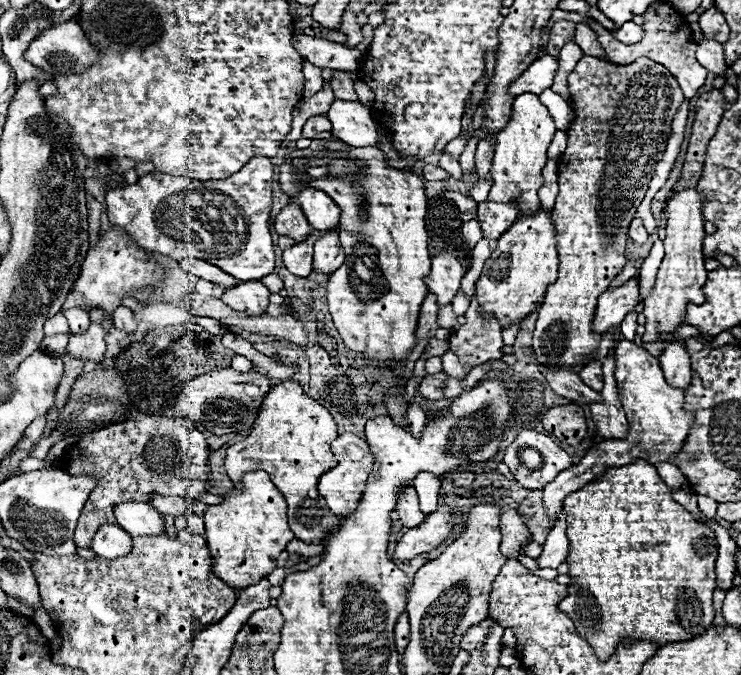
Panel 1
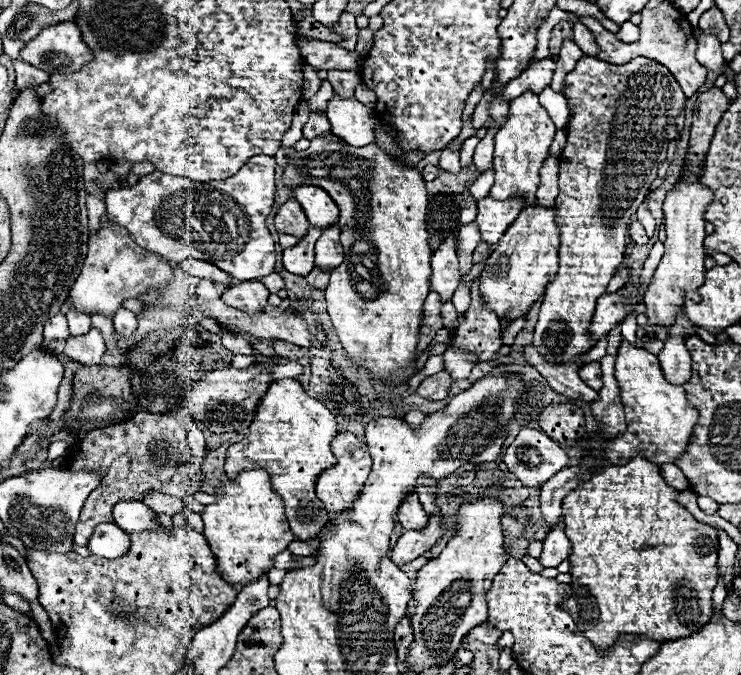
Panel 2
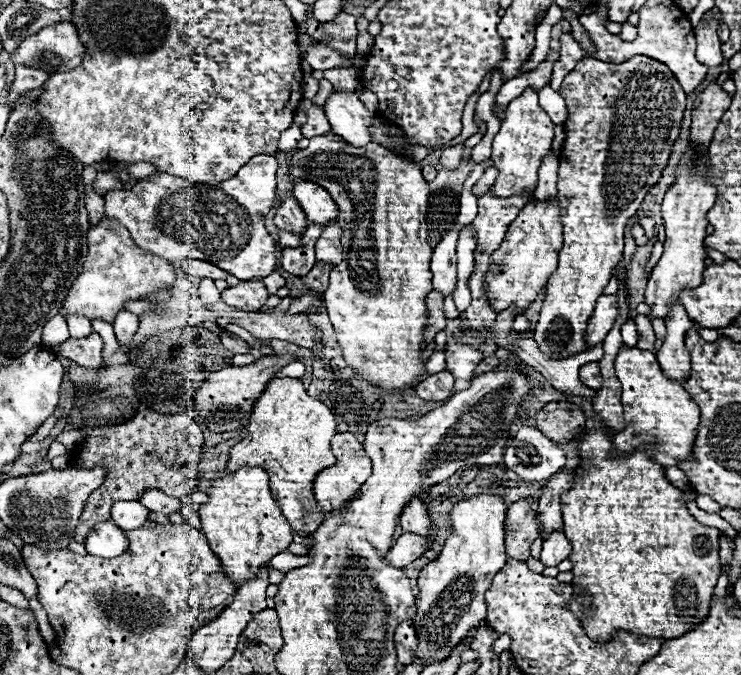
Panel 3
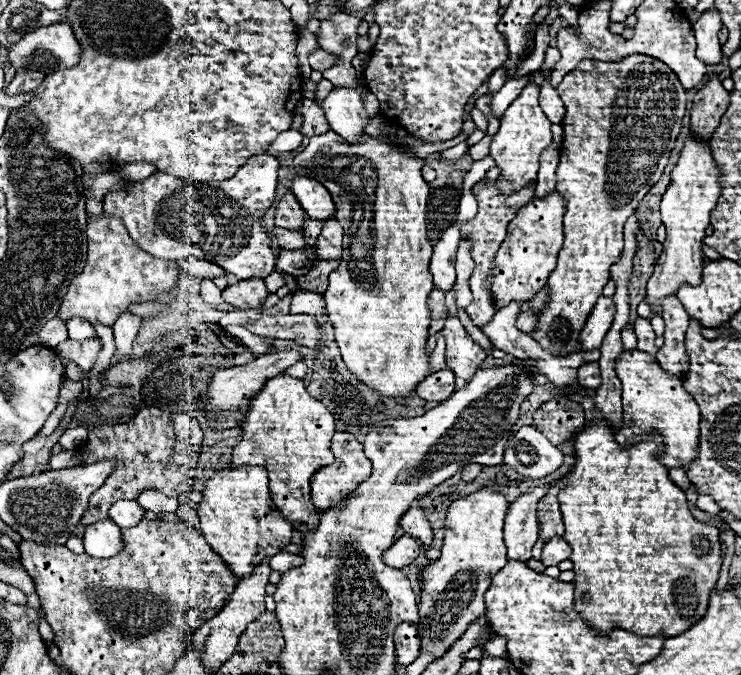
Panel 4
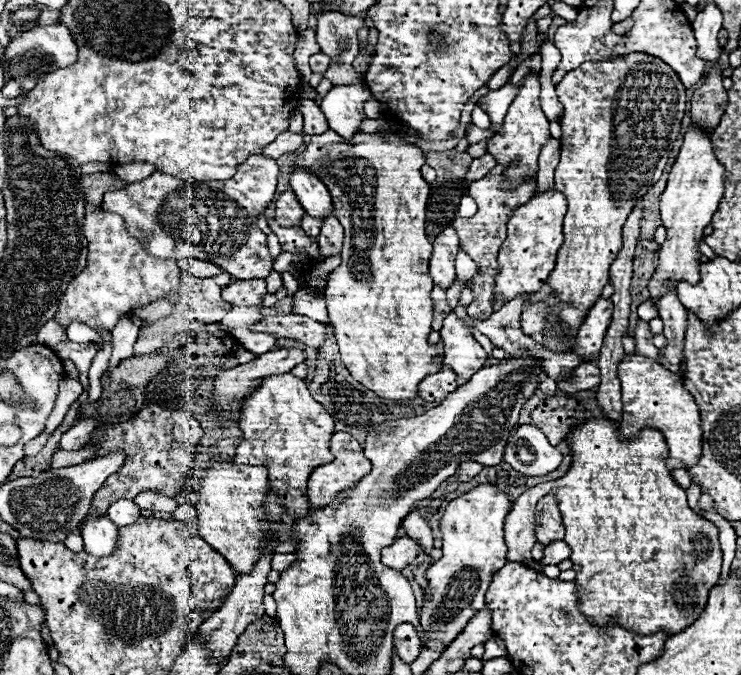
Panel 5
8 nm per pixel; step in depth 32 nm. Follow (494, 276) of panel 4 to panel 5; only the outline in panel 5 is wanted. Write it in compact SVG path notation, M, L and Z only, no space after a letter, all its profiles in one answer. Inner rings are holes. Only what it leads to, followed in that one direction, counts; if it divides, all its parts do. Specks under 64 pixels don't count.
M548 190L540 196L530 198L524 206L512 212L508 220L508 236L498 252L498 274L494 282L494 292L510 302L518 296L530 296L538 292L550 272L556 266L556 252L564 242L562 236L562 220L566 214L566 198L558 190Z

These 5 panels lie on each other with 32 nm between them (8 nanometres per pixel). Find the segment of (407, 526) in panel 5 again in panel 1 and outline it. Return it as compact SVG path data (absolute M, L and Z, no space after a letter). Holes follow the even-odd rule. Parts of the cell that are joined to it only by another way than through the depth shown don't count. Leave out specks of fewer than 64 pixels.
M406 486L398 492L396 512L398 512L400 520L404 522L404 526L408 526L408 528L422 524L422 518L426 518L418 508L418 496L416 496L416 490L412 486Z

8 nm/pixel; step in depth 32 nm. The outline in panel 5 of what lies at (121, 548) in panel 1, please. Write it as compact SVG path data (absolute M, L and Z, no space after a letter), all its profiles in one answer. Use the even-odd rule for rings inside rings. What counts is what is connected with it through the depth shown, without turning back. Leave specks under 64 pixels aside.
M108 518L84 522L82 538L84 538L84 550L88 554L100 558L110 556L118 546L118 526Z

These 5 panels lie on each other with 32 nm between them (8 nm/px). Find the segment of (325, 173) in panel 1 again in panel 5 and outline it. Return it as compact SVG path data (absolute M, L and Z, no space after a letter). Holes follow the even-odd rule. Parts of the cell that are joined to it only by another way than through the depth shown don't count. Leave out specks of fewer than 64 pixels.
M326 130L324 134L312 136L310 144L306 146L306 150L294 160L296 168L306 168L310 174L318 176L326 188L332 194L334 200L334 214L340 218L340 224L344 226L344 248L342 248L342 264L330 274L328 278L328 286L324 290L324 298L328 304L328 318L330 324L334 326L334 336L338 340L340 346L340 356L342 362L346 364L346 368L350 370L350 374L354 376L354 380L358 380L360 384L364 384L366 388L374 390L380 398L388 398L388 400L414 400L416 398L416 390L418 384L430 376L430 372L438 372L442 370L440 366L436 366L432 362L432 358L436 356L436 348L428 344L428 336L430 336L430 322L432 322L432 304L430 304L430 292L434 288L434 282L428 274L428 262L432 256L432 244L426 238L426 202L428 202L428 194L430 194L430 186L422 180L420 176L420 168L424 166L426 158L420 154L420 150L412 144L408 144L404 138L396 136L396 134L358 134L352 144L348 140L344 140L342 136L338 136L334 130Z

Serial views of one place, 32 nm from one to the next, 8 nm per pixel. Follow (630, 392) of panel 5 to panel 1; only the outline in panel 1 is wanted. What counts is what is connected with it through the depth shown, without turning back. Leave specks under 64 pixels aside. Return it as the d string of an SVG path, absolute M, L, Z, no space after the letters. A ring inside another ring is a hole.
M618 340L614 348L614 358L616 358L616 382L618 382L618 394L620 402L624 406L630 430L626 440L622 442L598 442L596 446L590 448L590 452L576 464L574 468L560 472L554 482L546 486L546 496L542 496L544 510L548 518L556 518L558 510L562 508L562 500L566 498L568 492L574 492L582 488L586 482L602 474L606 468L614 464L634 464L634 460L646 460L648 464L658 464L666 462L670 454L678 452L682 448L688 428L692 422L692 414L686 412L684 406L684 390L670 388L662 376L660 362L648 354L646 348L638 346L632 340Z

